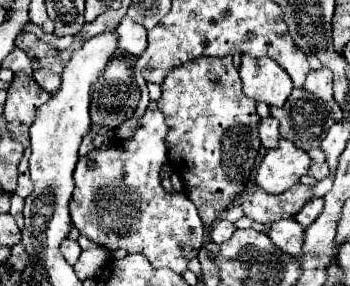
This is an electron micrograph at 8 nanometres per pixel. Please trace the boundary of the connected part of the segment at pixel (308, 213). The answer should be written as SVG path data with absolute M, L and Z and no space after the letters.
M313 199L313 201L309 201L309 203L299 211L299 215L295 217L295 221L301 223L303 227L309 227L309 225L321 215L321 211L323 211L323 199Z

